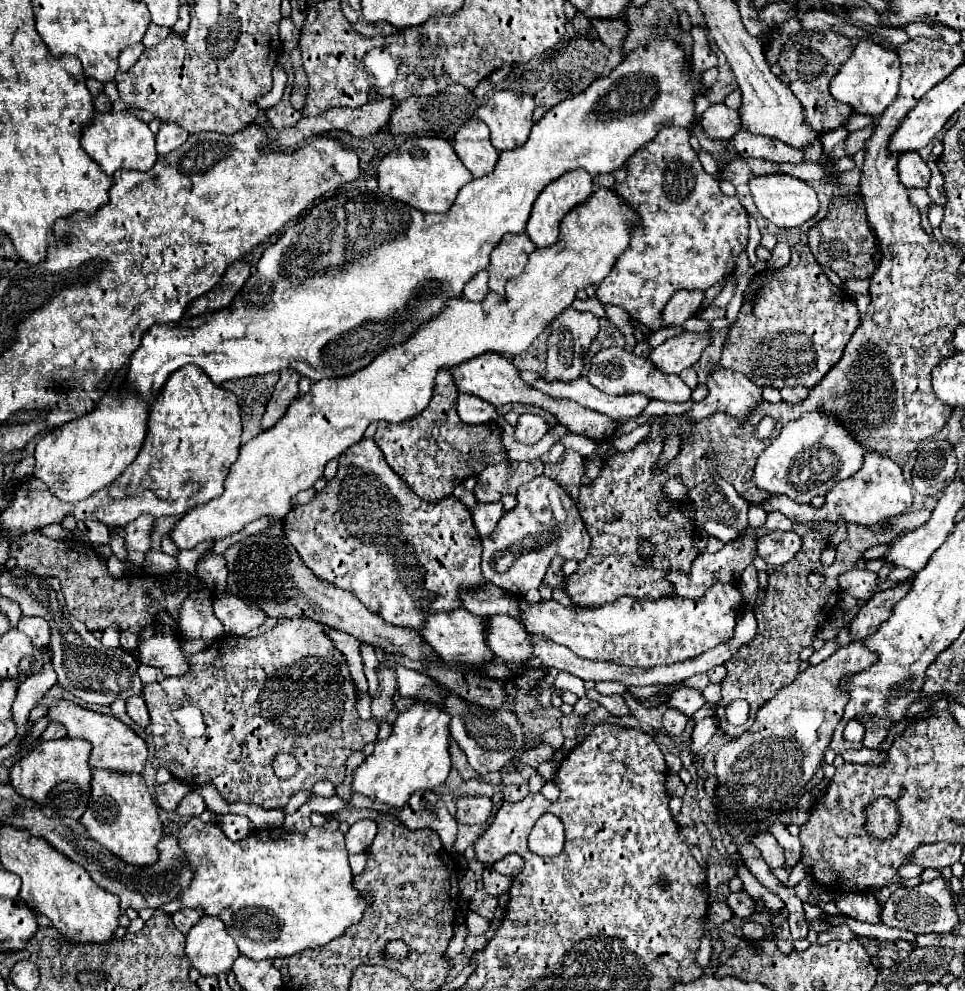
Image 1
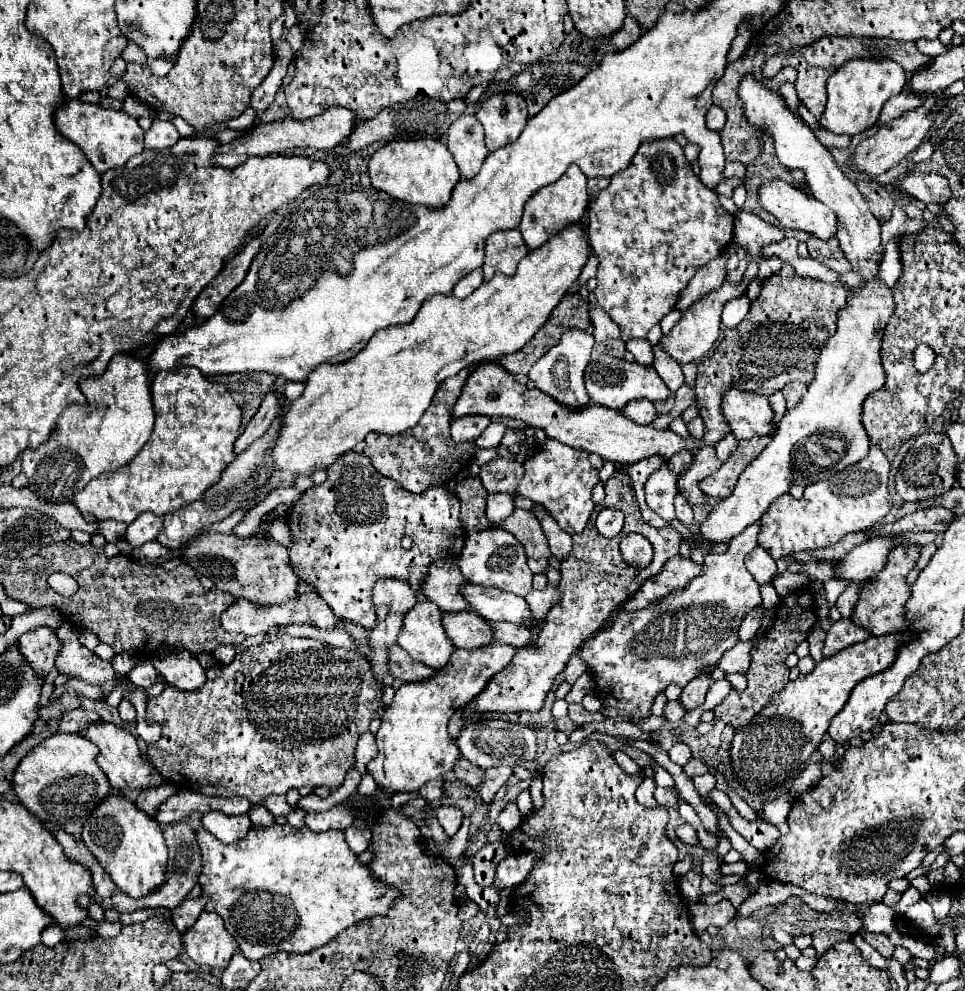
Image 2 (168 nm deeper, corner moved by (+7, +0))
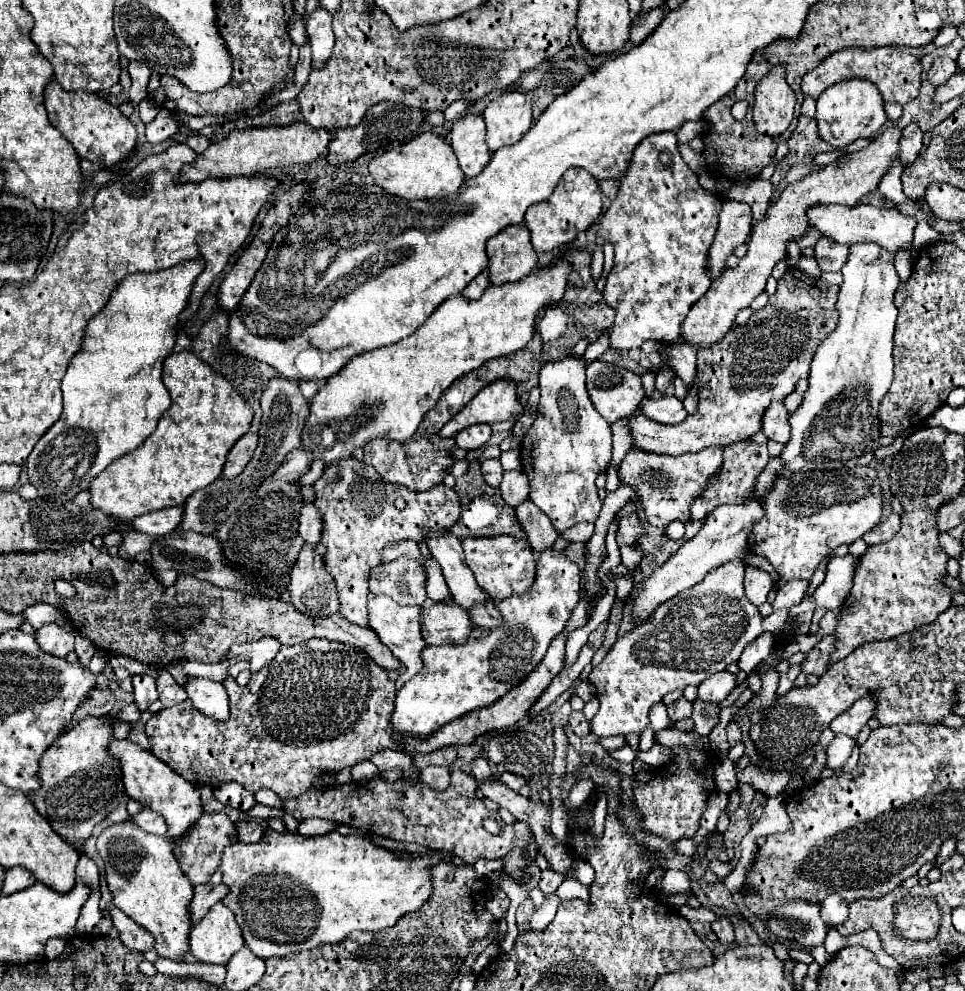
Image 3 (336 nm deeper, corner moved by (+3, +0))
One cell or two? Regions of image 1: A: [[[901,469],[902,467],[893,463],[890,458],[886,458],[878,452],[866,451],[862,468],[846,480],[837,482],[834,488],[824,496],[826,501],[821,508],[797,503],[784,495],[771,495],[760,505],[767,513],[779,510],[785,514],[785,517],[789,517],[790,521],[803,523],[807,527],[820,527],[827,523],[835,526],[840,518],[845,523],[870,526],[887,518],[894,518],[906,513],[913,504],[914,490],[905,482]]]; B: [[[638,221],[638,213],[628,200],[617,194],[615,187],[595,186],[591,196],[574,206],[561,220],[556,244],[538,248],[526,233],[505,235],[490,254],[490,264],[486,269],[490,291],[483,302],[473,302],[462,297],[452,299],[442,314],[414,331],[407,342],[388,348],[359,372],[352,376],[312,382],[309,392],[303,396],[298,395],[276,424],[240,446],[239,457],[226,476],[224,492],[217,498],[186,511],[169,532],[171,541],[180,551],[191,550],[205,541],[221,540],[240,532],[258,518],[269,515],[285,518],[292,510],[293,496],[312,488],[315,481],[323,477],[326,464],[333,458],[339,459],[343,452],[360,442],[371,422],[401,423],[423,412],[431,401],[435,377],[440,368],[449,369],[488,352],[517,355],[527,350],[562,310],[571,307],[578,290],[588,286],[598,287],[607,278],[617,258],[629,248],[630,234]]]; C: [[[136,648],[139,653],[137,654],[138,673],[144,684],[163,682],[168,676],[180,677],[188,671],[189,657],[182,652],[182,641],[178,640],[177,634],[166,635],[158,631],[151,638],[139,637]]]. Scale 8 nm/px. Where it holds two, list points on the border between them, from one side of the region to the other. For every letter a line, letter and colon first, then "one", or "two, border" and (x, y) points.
A: one
B: two, border (535, 246), (529, 252), (520, 274), (506, 282), (503, 297), (490, 291)
C: two, border (139, 664), (147, 663), (154, 665), (165, 677)

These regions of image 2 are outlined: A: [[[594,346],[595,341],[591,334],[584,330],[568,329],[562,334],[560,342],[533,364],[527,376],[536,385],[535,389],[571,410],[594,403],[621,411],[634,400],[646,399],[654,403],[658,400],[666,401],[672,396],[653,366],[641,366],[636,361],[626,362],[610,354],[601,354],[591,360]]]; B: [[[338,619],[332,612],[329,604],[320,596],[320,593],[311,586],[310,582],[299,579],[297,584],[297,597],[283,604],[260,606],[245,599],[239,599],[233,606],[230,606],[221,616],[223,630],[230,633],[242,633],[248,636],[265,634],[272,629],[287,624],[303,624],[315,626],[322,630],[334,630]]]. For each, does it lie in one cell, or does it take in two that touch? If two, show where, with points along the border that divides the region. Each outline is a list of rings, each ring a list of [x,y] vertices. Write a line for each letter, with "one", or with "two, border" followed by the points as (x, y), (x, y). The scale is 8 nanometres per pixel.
A: two, border (591, 360), (585, 366), (583, 373), (584, 386), (591, 402)
B: one

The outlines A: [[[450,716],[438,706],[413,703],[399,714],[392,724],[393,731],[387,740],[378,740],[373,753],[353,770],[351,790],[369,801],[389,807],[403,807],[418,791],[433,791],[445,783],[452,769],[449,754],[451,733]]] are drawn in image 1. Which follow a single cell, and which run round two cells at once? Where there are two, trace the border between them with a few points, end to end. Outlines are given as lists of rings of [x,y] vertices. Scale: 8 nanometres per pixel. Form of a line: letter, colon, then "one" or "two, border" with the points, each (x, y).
A: one

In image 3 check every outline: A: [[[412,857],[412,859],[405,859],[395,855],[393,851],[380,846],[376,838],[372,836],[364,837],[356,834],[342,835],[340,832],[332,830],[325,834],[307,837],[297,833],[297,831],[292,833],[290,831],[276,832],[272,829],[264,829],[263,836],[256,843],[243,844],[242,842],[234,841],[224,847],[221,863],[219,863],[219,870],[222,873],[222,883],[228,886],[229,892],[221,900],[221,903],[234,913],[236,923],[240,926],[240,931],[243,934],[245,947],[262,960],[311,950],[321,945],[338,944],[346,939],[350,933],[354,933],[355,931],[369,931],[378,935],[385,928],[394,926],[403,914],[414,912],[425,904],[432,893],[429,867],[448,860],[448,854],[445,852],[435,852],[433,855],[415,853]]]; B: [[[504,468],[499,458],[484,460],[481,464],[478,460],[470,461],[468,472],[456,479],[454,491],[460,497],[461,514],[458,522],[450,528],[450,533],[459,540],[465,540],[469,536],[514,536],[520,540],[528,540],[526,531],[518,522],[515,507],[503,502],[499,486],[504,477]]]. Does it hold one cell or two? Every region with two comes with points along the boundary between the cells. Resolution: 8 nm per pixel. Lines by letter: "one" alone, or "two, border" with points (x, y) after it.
A: one
B: two, border (481, 464), (480, 471), (483, 479), (488, 484), (498, 488)

